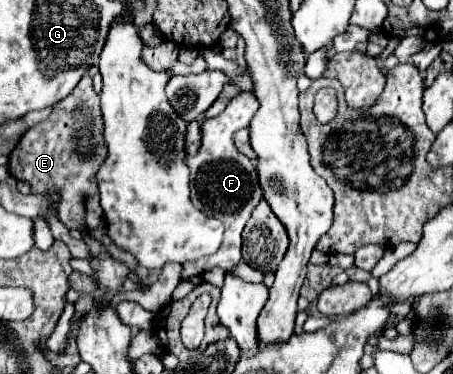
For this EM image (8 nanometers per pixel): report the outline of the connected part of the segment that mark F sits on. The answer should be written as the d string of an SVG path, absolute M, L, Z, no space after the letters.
M241 91L231 99L227 109L219 113L215 119L207 119L201 125L203 131L203 143L195 157L187 159L187 165L191 169L191 201L193 205L203 211L209 217L217 217L225 225L225 237L219 247L219 251L211 257L203 257L191 263L183 265L183 277L191 275L203 275L207 269L221 267L223 271L231 271L239 259L241 259L241 233L251 217L253 207L263 199L255 165L239 153L233 145L233 133L237 133L243 127L249 127L251 117L259 109L259 101L251 91Z

